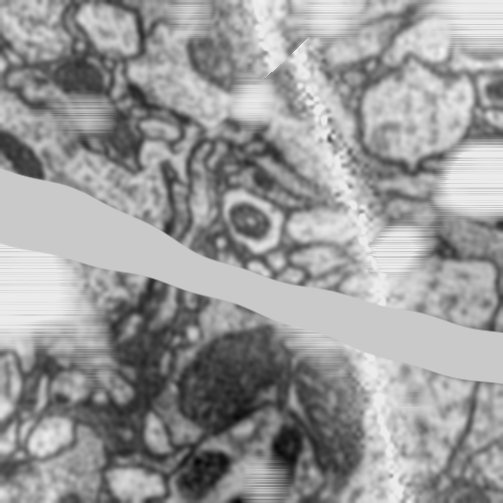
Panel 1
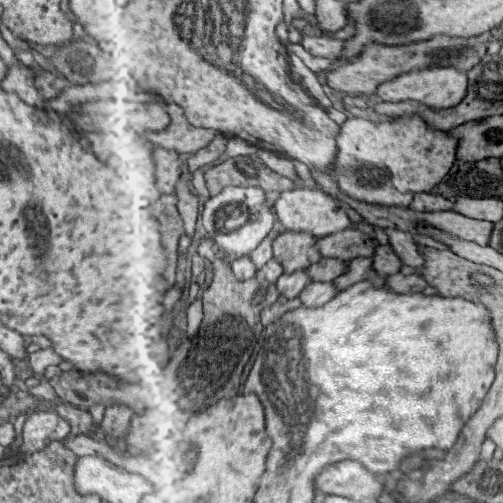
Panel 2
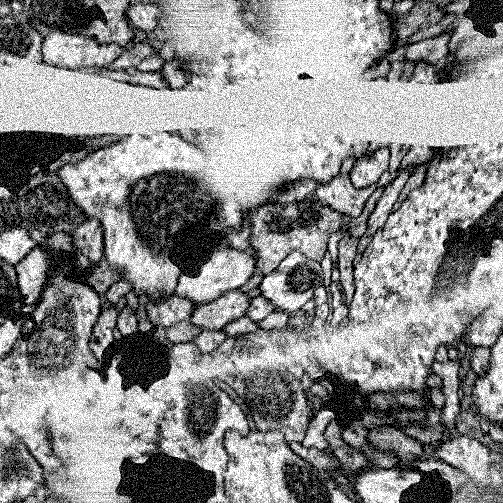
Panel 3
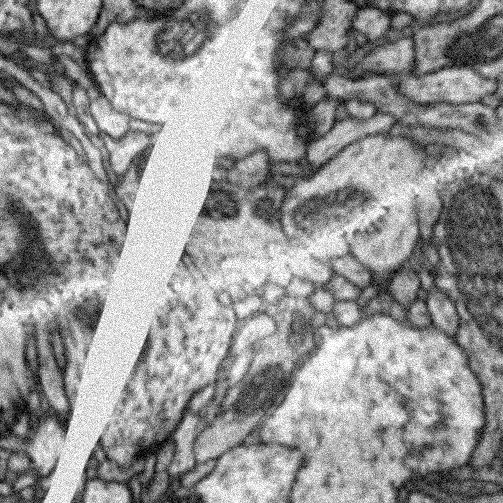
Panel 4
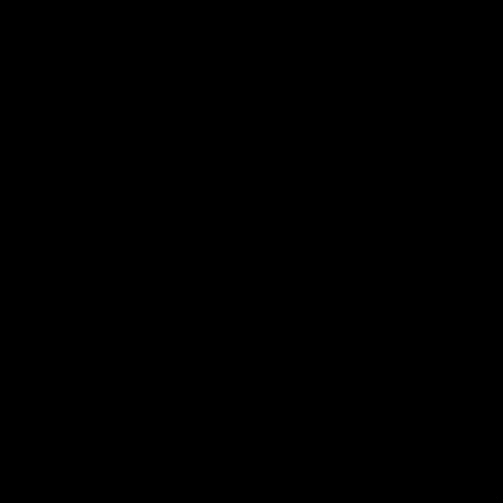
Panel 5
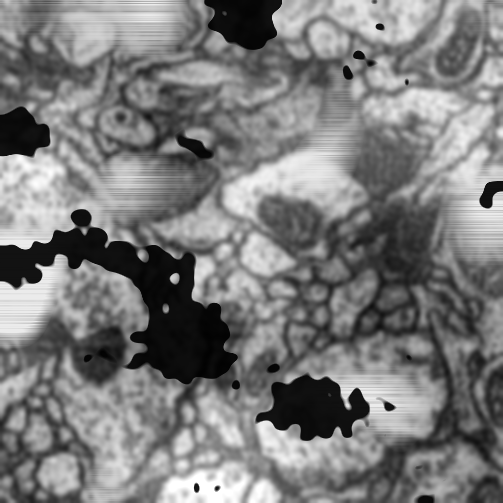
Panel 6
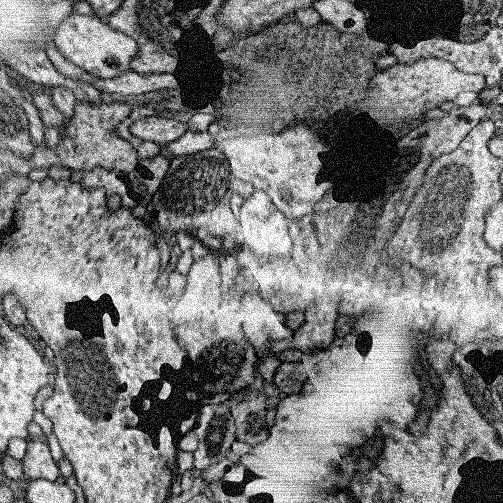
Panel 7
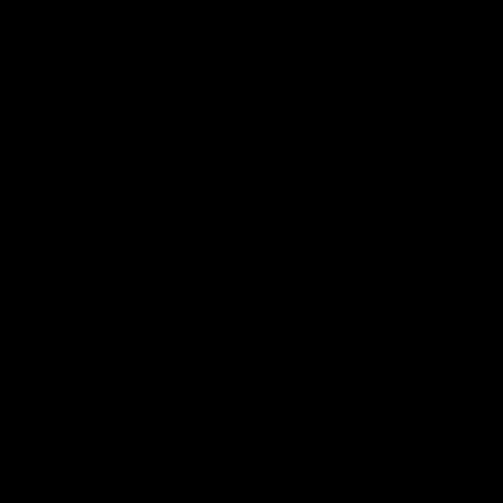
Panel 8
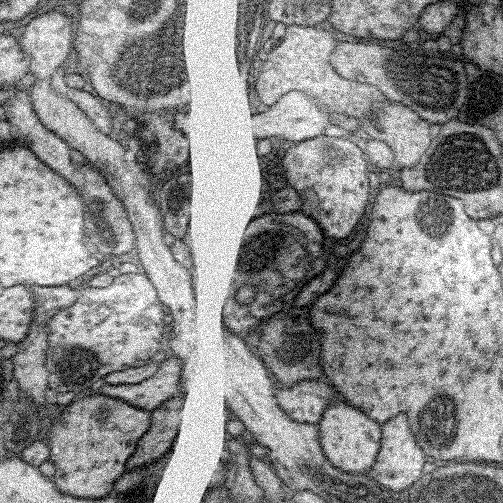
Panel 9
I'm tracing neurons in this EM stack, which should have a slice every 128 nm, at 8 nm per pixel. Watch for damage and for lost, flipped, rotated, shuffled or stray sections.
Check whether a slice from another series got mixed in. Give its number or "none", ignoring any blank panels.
9

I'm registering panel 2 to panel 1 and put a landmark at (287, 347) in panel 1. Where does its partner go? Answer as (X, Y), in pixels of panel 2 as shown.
(267, 314)

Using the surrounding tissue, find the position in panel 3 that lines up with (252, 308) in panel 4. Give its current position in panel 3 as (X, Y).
(304, 332)

